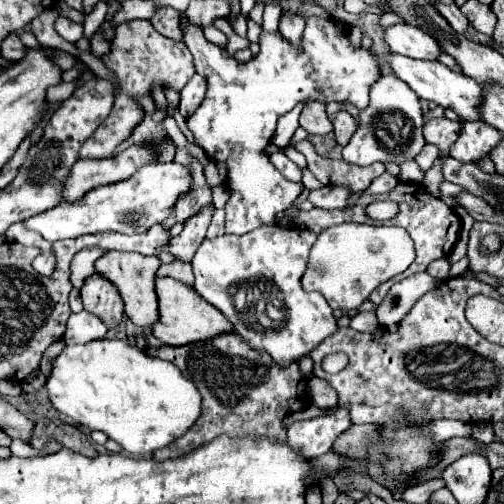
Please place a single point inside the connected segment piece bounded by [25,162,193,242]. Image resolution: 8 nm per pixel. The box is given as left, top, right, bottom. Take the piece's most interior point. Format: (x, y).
(132, 206)

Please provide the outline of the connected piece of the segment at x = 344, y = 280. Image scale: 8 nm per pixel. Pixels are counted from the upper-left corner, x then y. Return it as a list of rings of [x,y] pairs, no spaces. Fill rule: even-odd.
[[[339,224],[317,236],[301,282],[303,290],[321,292],[333,310],[353,310],[359,308],[379,284],[405,272],[413,260],[413,240],[399,226]]]

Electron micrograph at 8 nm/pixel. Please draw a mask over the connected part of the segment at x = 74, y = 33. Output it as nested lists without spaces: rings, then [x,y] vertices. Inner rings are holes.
[[[59,16],[57,22],[55,22],[55,32],[57,32],[61,38],[65,38],[67,42],[73,42],[73,44],[75,44],[75,42],[83,36],[83,26],[71,22],[69,18]]]

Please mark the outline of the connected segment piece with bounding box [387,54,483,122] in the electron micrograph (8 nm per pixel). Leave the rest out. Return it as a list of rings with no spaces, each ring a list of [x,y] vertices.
[[[391,54],[387,58],[395,70],[395,74],[405,80],[411,90],[427,102],[435,102],[441,108],[449,108],[453,110],[461,122],[483,122],[481,116],[481,102],[483,102],[483,92],[481,86],[471,80],[469,76],[461,74],[461,72],[453,72],[451,68],[447,68],[441,62],[429,62],[429,60],[413,60],[407,56],[399,56],[399,54]]]

